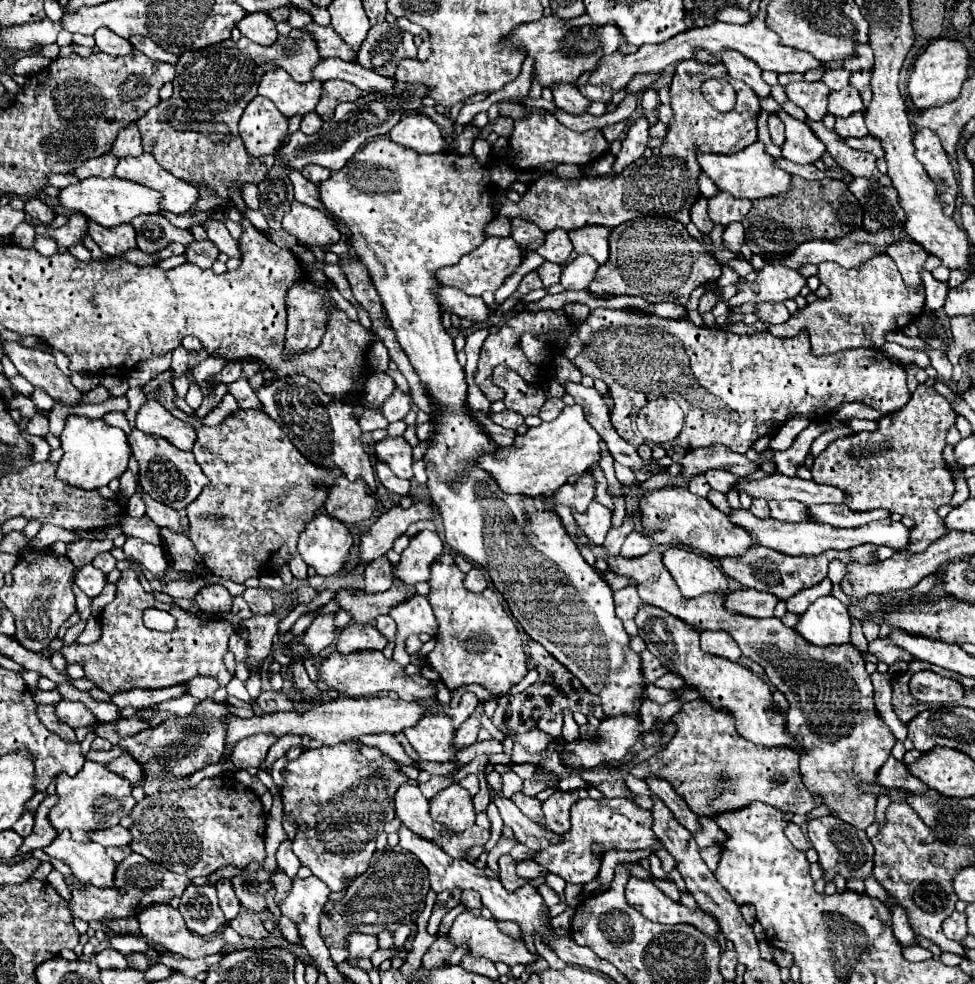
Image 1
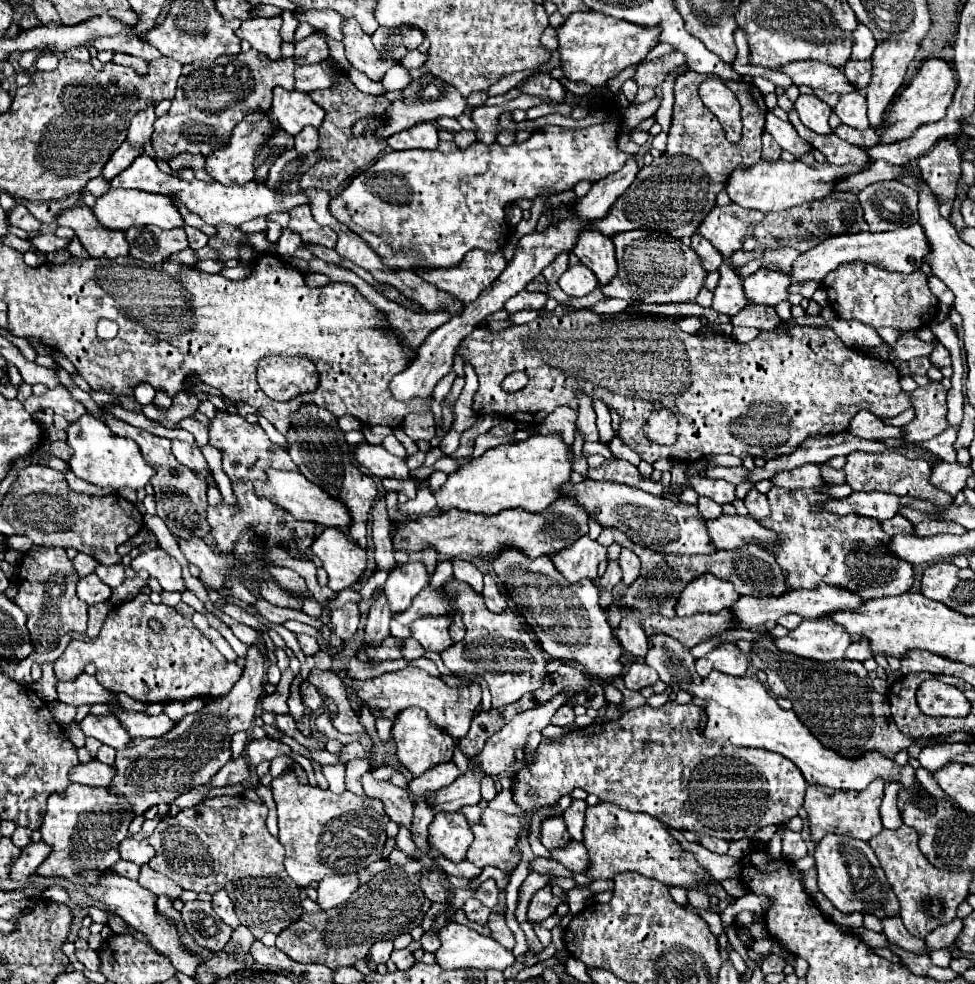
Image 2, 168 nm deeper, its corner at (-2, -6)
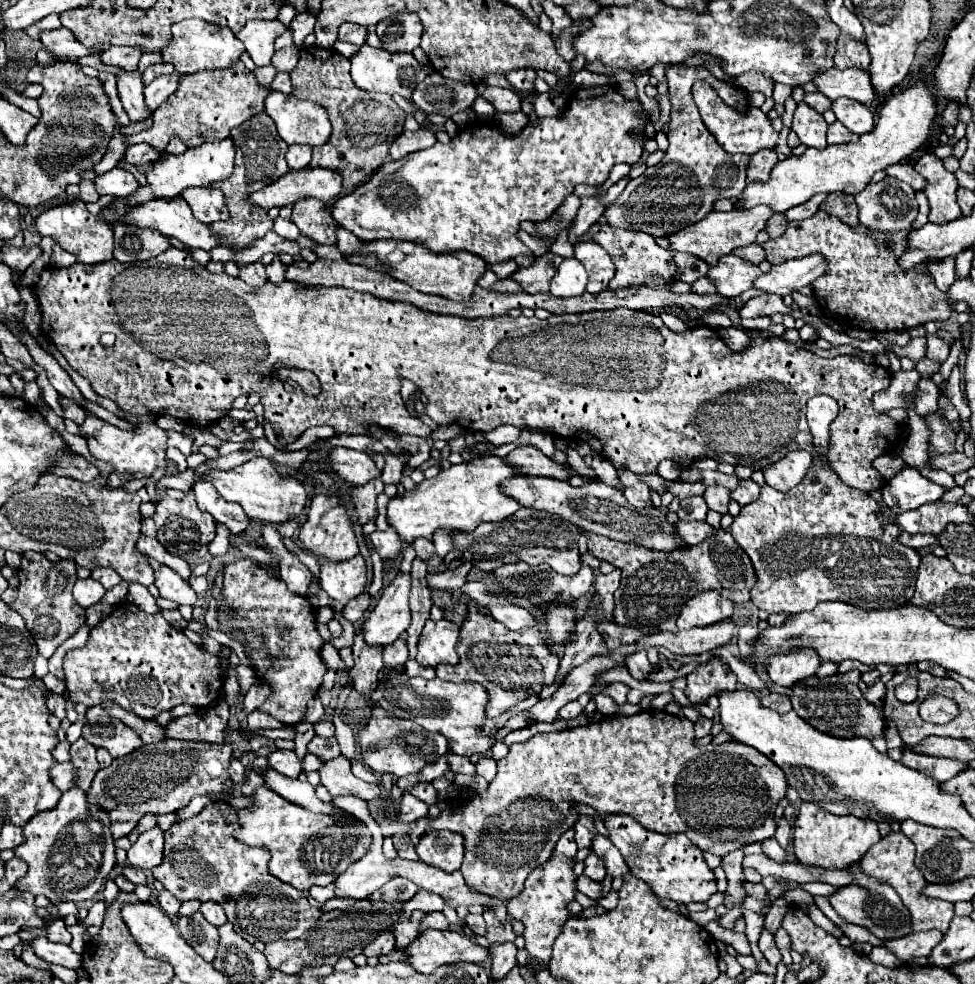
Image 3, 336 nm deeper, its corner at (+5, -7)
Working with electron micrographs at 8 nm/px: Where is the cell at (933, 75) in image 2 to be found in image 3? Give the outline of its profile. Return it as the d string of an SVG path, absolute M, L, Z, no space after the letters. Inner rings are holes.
M922 83L904 89L898 95L892 95L880 111L880 119L872 133L862 135L856 143L828 145L824 151L806 149L800 157L788 157L780 161L770 175L768 183L752 183L744 189L744 201L738 209L750 209L756 205L768 205L776 213L784 213L790 207L802 205L818 193L850 193L856 195L866 189L874 173L886 169L888 165L902 163L926 143L930 127L936 119L936 105L930 95L930 89Z

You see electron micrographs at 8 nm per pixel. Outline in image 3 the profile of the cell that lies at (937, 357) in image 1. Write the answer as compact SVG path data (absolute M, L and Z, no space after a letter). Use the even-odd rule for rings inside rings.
M938 333L928 335L926 341L928 341L928 349L926 349L926 357L928 359L932 359L932 361L946 361L948 359L950 345Z

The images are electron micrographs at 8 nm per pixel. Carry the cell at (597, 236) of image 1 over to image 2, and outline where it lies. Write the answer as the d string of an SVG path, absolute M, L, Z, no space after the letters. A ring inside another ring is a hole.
M585 230L579 234L573 254L597 276L599 284L605 284L617 272L615 248L609 236L603 236L595 230Z

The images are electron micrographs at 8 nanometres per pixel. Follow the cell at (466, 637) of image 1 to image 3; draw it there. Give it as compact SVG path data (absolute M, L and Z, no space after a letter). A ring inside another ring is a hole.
M470 603L470 619L466 619L466 627L460 629L458 653L458 667L442 665L436 669L436 675L446 681L472 681L484 685L490 695L488 717L498 717L530 695L538 695L546 685L552 685L560 661L558 653L548 647L540 629L532 627L524 631L510 631L496 619L478 613L474 603Z

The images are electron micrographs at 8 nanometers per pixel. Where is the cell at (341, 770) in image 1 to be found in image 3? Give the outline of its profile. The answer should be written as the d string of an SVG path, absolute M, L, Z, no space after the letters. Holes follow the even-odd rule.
M260 787L252 793L252 803L238 811L238 823L240 829L234 831L234 837L244 845L268 849L270 875L300 891L308 891L312 885L334 883L350 863L356 863L366 855L372 841L362 821L312 813L284 801L268 787Z

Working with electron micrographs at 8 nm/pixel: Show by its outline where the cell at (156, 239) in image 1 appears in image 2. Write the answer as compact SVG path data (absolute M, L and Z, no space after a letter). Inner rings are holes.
M133 226L125 232L129 242L129 254L147 264L159 264L173 252L189 248L187 234L183 228L159 230L157 226Z

